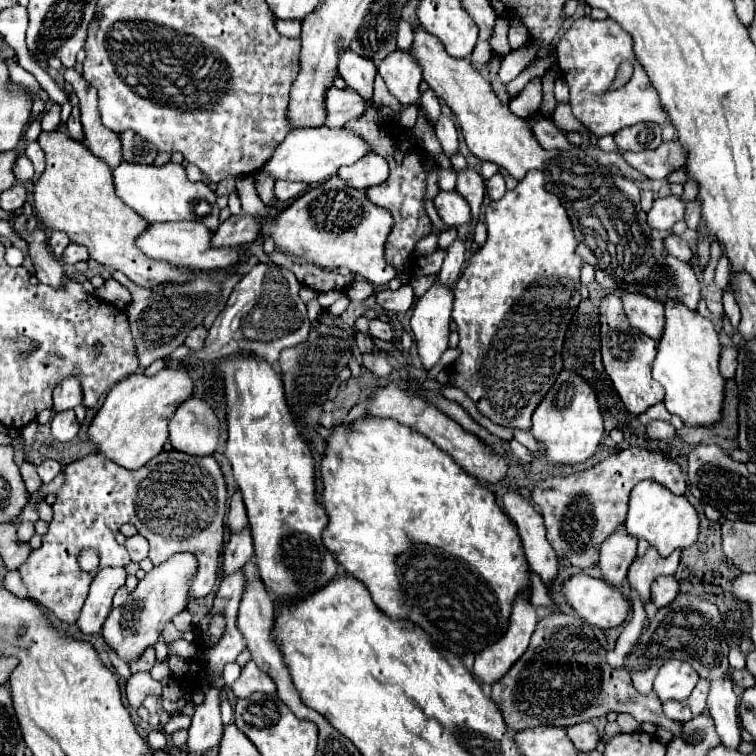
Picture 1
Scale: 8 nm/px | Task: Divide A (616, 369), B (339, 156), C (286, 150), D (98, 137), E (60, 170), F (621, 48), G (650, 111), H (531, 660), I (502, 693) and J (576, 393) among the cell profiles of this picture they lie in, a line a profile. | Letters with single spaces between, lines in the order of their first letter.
A
B C
D
E
F G
H I
J

